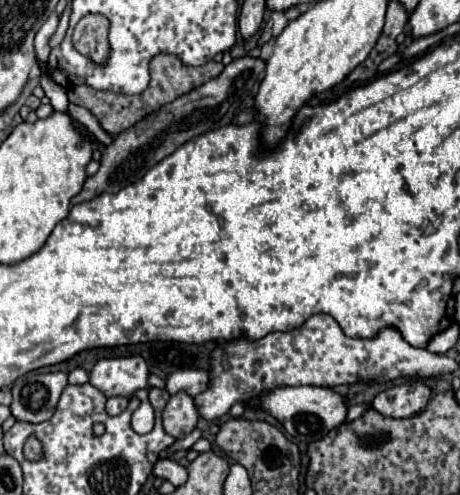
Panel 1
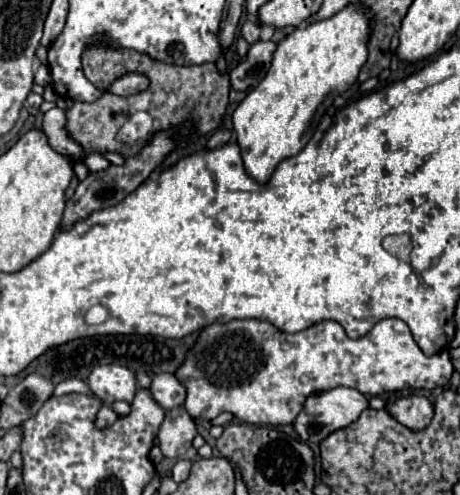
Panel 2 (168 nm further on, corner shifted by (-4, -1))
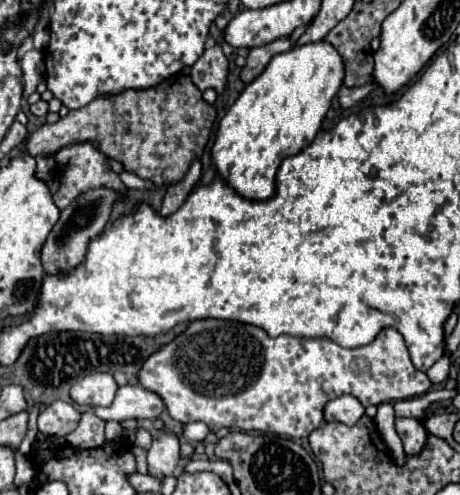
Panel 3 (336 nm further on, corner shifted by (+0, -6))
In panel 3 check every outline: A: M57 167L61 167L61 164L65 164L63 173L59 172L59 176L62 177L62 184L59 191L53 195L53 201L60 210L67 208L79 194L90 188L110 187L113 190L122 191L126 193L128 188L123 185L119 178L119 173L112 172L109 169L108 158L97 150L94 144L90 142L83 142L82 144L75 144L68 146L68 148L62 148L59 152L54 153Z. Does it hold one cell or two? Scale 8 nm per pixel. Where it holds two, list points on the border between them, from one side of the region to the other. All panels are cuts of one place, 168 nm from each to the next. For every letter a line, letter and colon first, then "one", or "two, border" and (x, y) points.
A: one

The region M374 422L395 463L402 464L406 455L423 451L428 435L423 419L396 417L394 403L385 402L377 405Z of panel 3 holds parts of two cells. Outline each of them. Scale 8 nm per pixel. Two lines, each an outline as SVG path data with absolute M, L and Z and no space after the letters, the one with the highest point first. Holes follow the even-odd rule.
M382 403L377 405L377 415L374 417L374 422L377 426L380 438L386 442L390 455L395 463L402 464L405 459L405 451L402 446L402 441L395 429L395 409L394 403Z
M396 417L395 429L401 438L406 455L415 455L423 451L428 435L423 419Z

